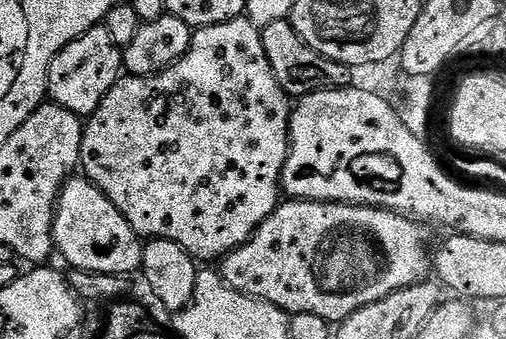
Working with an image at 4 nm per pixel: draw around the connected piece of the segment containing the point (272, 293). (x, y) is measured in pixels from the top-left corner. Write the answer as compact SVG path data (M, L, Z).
M288 199L286 202L280 203L275 212L269 214L269 218L265 218L265 222L261 222L261 226L251 239L245 241L240 248L234 248L232 252L222 257L222 281L233 291L247 293L249 296L272 303L285 313L317 314L317 318L325 318L328 322L342 322L345 318L349 318L349 314L361 310L361 306L369 306L397 290L408 288L428 279L433 268L433 252L430 247L427 249L427 232L422 226L424 227L418 219L401 212L390 212L387 208L366 208L364 204L327 204L324 200Z

